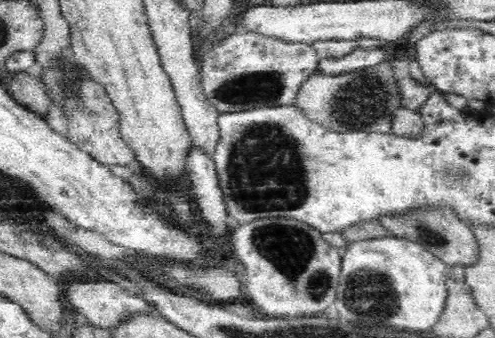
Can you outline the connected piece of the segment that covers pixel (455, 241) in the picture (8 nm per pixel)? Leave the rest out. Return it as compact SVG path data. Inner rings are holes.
M431 205L430 207L415 207L402 213L379 215L378 221L387 228L394 237L415 241L429 252L435 253L450 265L475 264L478 257L478 244L472 234L469 224L463 222L455 213L455 209L447 205Z

